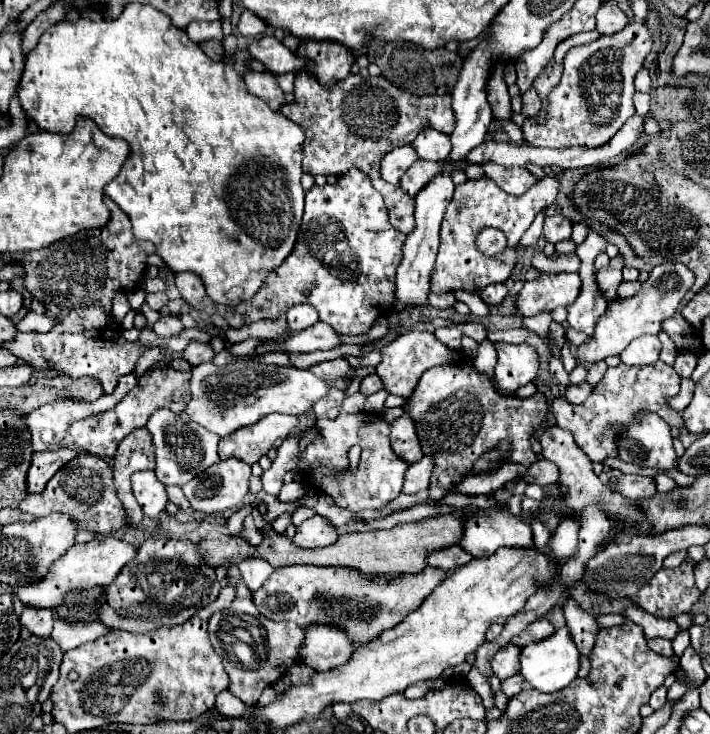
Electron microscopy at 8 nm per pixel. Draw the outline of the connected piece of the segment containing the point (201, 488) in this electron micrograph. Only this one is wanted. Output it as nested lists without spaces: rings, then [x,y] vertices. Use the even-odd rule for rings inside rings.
[[[225,459],[225,461],[211,465],[203,473],[199,473],[197,477],[193,477],[183,487],[183,491],[185,491],[187,499],[191,501],[193,509],[207,513],[207,515],[209,513],[221,513],[221,511],[229,511],[229,509],[243,503],[245,495],[249,493],[249,477],[251,477],[251,465],[247,465],[239,459]]]

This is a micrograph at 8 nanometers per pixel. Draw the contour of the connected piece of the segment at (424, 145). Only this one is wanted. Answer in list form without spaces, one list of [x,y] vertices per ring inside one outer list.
[[[427,129],[419,133],[419,137],[413,141],[413,147],[421,159],[445,159],[451,153],[451,139],[447,133]]]

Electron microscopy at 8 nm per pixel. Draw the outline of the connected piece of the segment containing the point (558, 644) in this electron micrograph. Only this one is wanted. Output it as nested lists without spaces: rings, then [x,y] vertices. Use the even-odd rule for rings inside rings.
[[[561,627],[551,637],[523,647],[521,675],[525,677],[525,683],[529,683],[531,687],[535,687],[543,693],[553,693],[553,691],[559,691],[559,689],[567,687],[577,677],[579,659],[581,659],[581,653],[579,653],[573,637],[571,637],[569,627]]]

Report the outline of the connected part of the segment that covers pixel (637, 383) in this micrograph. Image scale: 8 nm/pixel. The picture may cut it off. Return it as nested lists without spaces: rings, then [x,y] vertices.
[[[663,361],[645,367],[629,367],[625,363],[619,363],[617,367],[607,369],[603,381],[595,385],[591,397],[585,403],[571,405],[565,397],[557,397],[551,401],[551,413],[559,427],[573,433],[575,443],[583,449],[583,453],[587,453],[591,461],[605,463],[607,459],[617,457],[617,441],[621,433],[635,421],[641,411],[657,413],[663,421],[669,421],[669,427],[681,429],[685,425],[681,413],[667,403],[669,397],[675,397],[679,393],[679,383],[681,377],[671,365]]]

